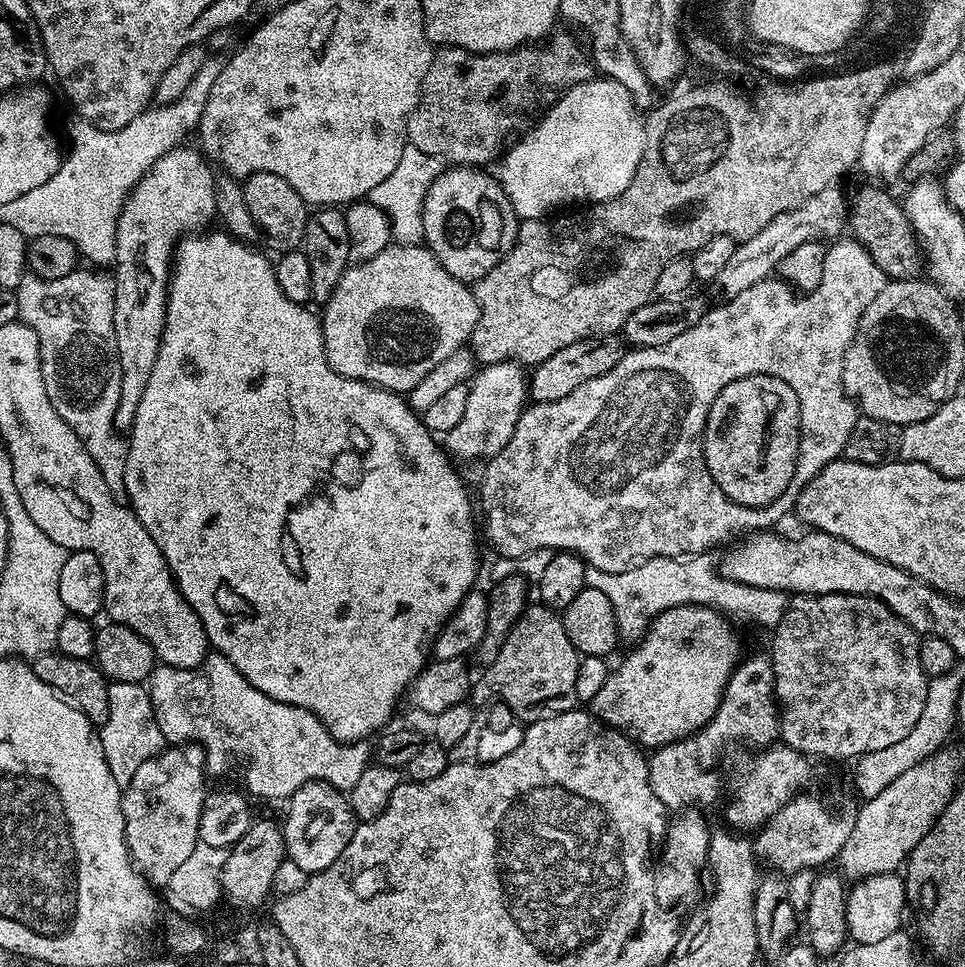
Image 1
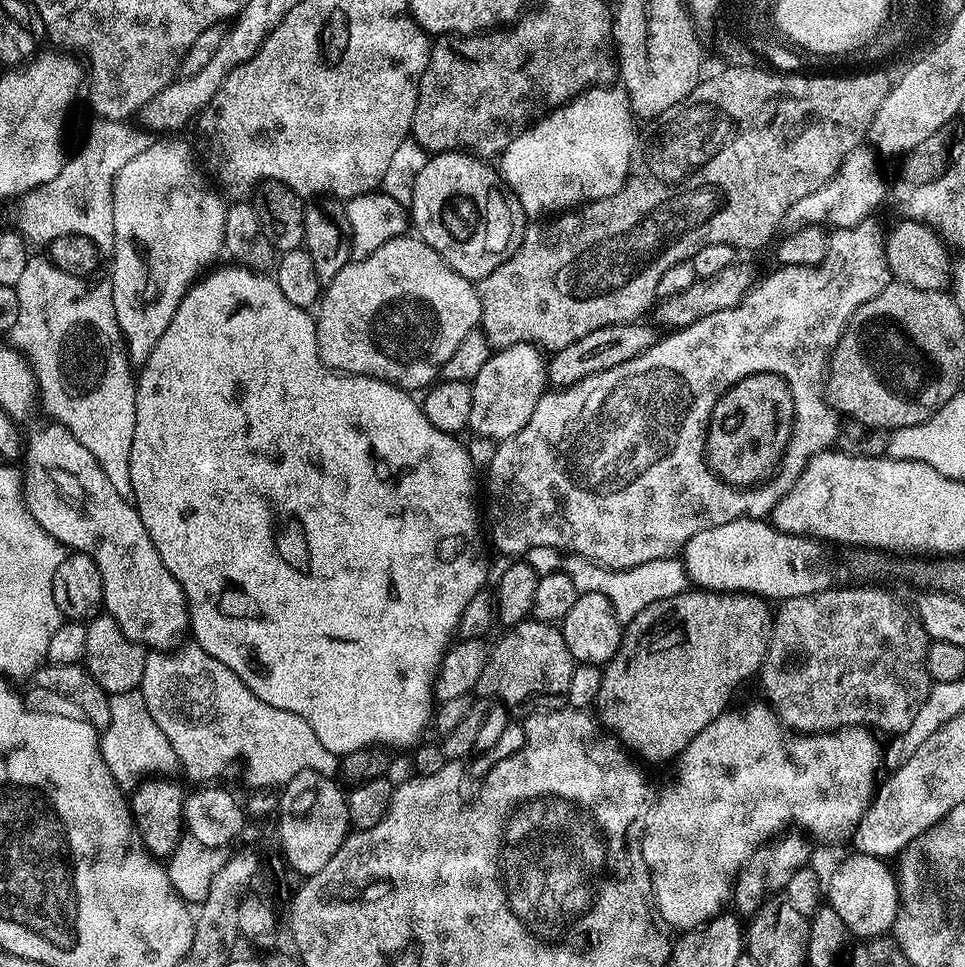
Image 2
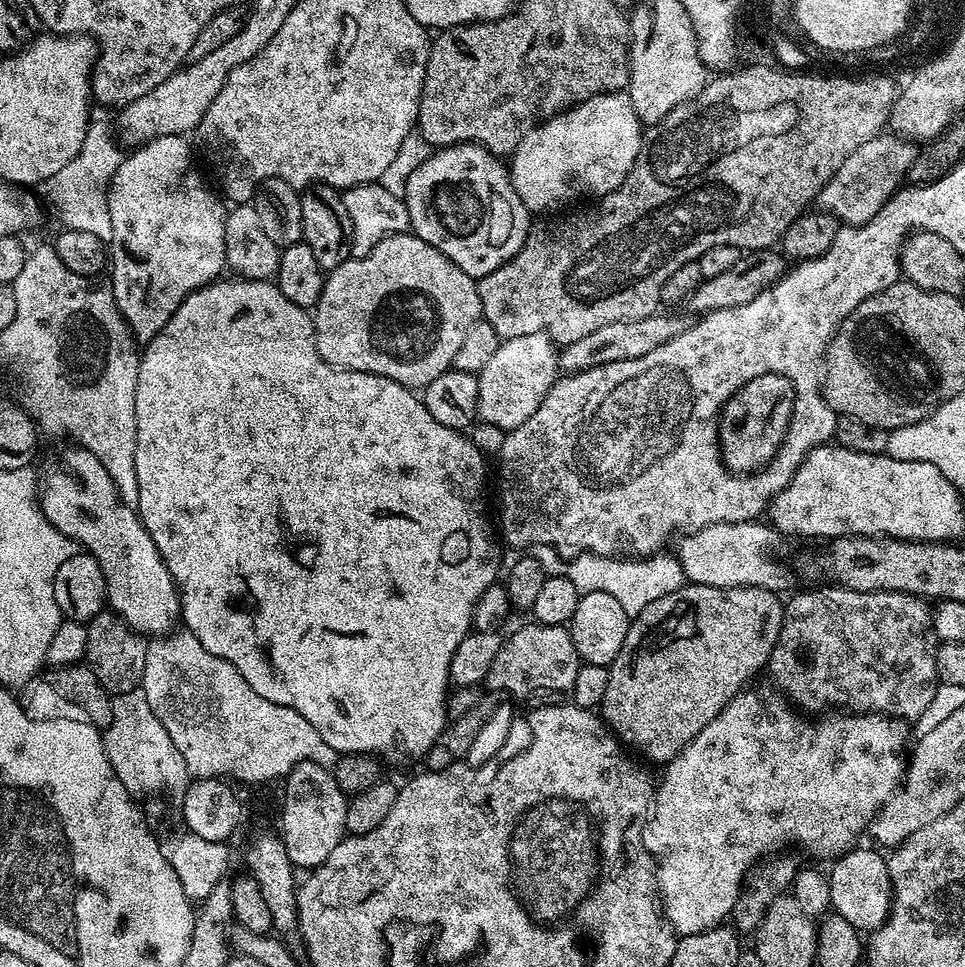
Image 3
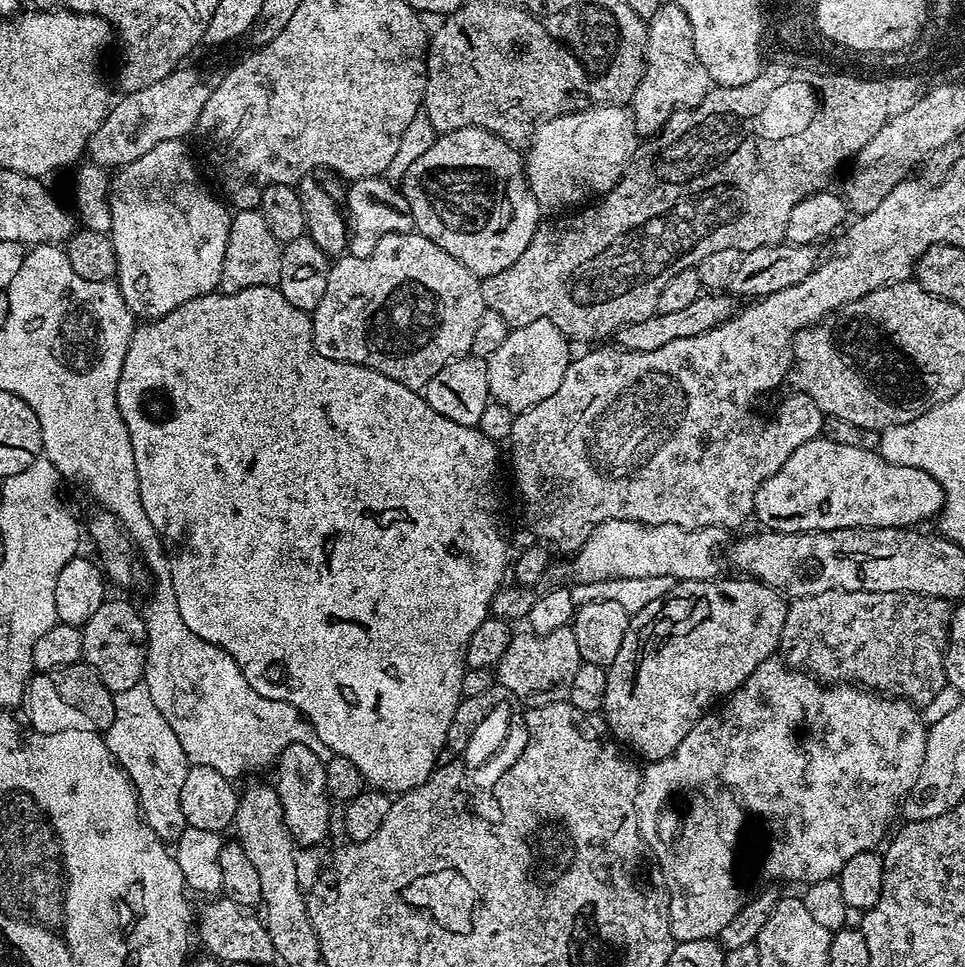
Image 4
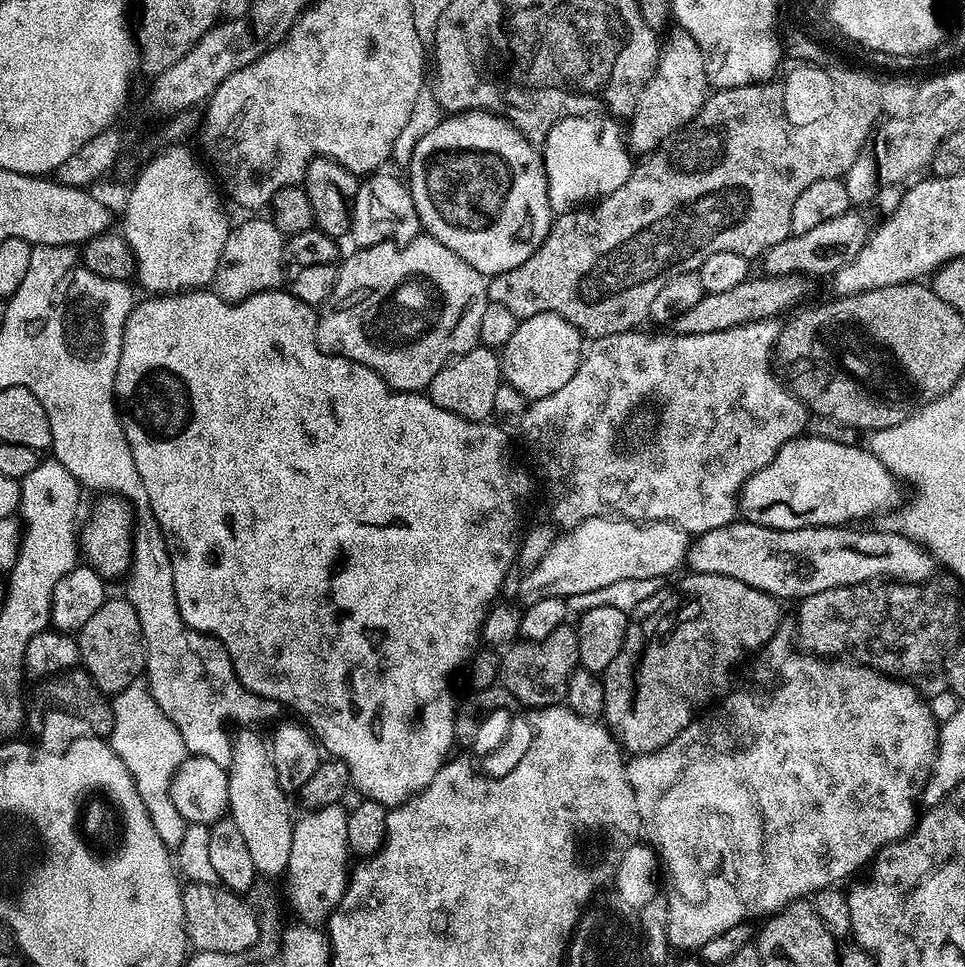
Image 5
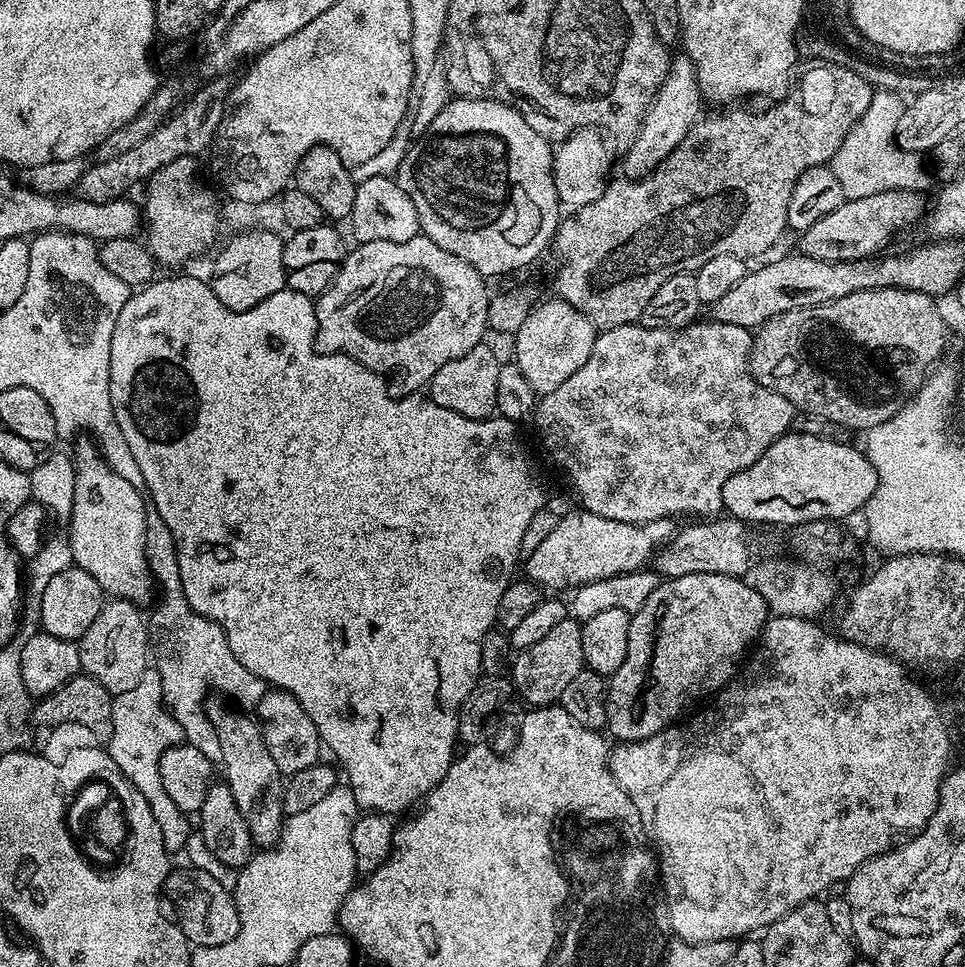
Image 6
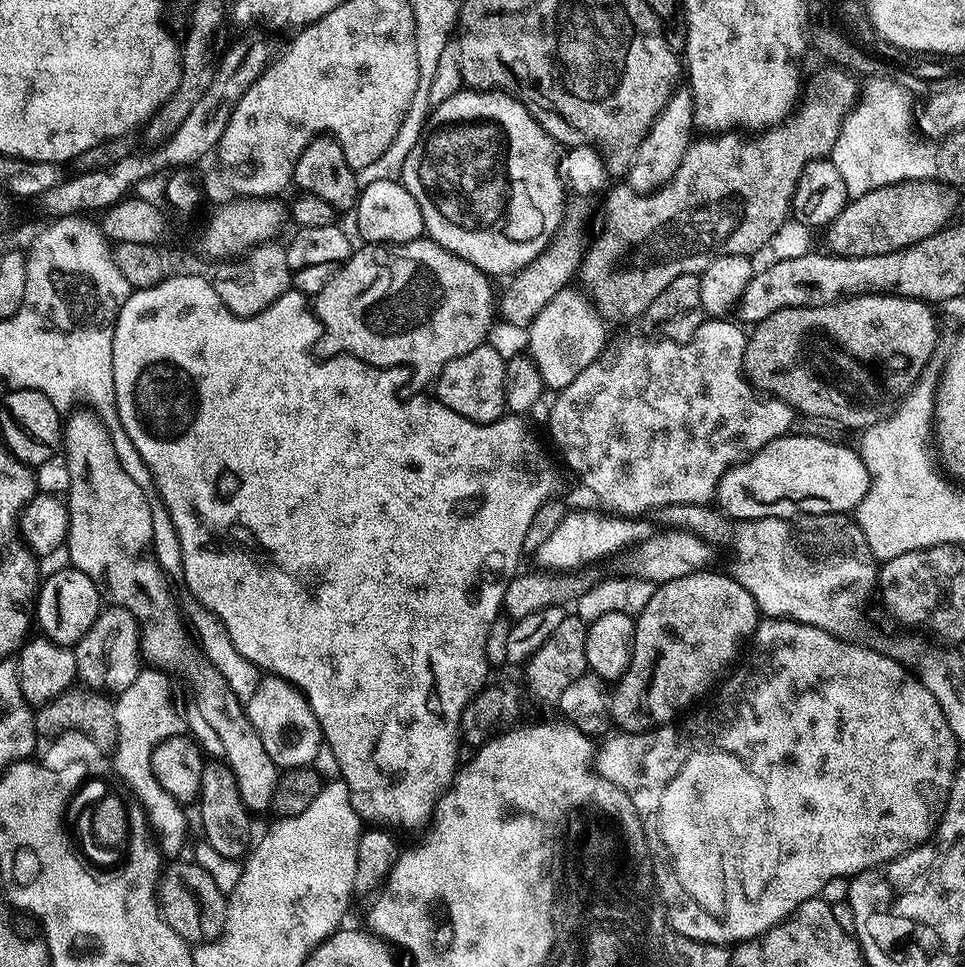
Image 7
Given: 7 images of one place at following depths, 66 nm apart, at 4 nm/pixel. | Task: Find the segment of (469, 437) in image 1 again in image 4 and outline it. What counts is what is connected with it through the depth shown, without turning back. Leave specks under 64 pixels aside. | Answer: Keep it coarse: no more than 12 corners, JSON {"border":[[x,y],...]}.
{"border":[[511,329],[487,357],[491,399],[519,414],[562,386],[569,337]]}

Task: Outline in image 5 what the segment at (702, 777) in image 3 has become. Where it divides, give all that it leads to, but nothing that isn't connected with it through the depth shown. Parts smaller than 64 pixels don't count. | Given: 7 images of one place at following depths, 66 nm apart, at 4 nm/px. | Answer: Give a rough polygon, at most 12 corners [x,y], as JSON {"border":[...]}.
{"border":[[781,623],[626,764],[698,950],[915,828],[929,701]]}

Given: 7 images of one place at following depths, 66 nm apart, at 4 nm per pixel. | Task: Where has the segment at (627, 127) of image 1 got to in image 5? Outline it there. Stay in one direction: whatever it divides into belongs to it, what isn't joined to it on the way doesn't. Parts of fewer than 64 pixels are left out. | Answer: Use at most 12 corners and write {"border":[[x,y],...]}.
{"border":[[571,116],[542,155],[553,213],[609,196],[634,160],[623,127]]}

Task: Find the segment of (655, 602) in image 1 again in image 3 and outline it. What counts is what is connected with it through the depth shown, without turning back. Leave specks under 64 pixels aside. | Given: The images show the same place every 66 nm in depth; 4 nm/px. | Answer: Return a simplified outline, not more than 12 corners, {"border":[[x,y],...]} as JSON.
{"border":[[580,552],[563,575],[605,592],[630,618],[684,587],[673,555]]}

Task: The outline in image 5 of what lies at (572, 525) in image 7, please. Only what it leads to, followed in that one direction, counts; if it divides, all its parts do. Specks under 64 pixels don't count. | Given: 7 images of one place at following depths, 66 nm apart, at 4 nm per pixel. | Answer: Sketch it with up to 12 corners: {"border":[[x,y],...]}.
{"border":[[595,516],[523,573],[524,608],[679,573],[668,520]]}

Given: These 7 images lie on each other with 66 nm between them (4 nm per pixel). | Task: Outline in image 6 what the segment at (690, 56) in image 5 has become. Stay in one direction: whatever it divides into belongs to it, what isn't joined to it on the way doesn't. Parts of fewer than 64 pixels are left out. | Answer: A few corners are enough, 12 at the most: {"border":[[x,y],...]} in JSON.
{"border":[[692,60],[668,73],[627,152],[623,175],[643,180],[701,119]]}

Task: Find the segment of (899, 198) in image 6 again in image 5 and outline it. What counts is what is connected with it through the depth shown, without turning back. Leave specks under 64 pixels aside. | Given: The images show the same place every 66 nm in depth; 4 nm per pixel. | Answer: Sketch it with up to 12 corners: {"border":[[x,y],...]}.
{"border":[[849,210],[766,249],[765,277],[831,277],[870,223]]}

